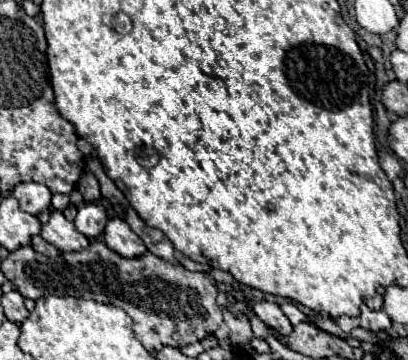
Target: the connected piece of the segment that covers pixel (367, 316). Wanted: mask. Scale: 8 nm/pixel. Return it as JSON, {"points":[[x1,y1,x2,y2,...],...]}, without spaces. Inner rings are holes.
{"points":[[362,306,362,314,360,314,360,326,366,326,374,332,378,330,388,330,390,328,390,318,384,314,384,310,370,310,366,306]]}

